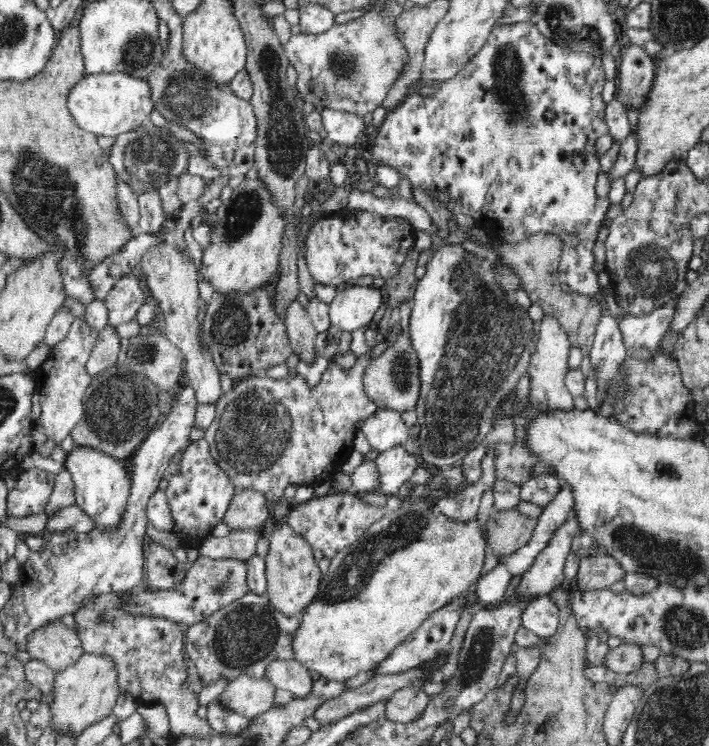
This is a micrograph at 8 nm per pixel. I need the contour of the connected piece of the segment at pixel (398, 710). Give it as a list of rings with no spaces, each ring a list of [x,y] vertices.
[[[414,686],[396,691],[386,706],[387,719],[397,724],[418,722],[420,718],[424,718],[426,708],[433,698]]]

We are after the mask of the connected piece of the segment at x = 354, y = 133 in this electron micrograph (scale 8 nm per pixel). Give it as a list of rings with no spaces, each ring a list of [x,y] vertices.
[[[322,109],[323,130],[329,142],[351,146],[366,140],[366,122],[356,112]]]

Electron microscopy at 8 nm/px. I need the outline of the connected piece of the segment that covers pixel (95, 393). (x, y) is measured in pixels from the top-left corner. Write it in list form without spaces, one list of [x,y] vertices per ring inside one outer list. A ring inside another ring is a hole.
[[[124,364],[91,378],[82,397],[83,416],[71,432],[75,446],[98,450],[114,460],[128,457],[162,418],[156,408],[158,396],[159,391],[148,379],[128,370]]]

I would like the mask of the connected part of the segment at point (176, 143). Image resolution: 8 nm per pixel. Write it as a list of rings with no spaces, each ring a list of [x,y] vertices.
[[[150,120],[135,127],[134,130],[118,134],[114,138],[107,161],[112,165],[112,170],[116,171],[119,182],[138,197],[157,192],[161,184],[183,176],[187,172],[192,152],[190,146],[184,144],[184,140],[176,138],[166,128],[154,126]]]

